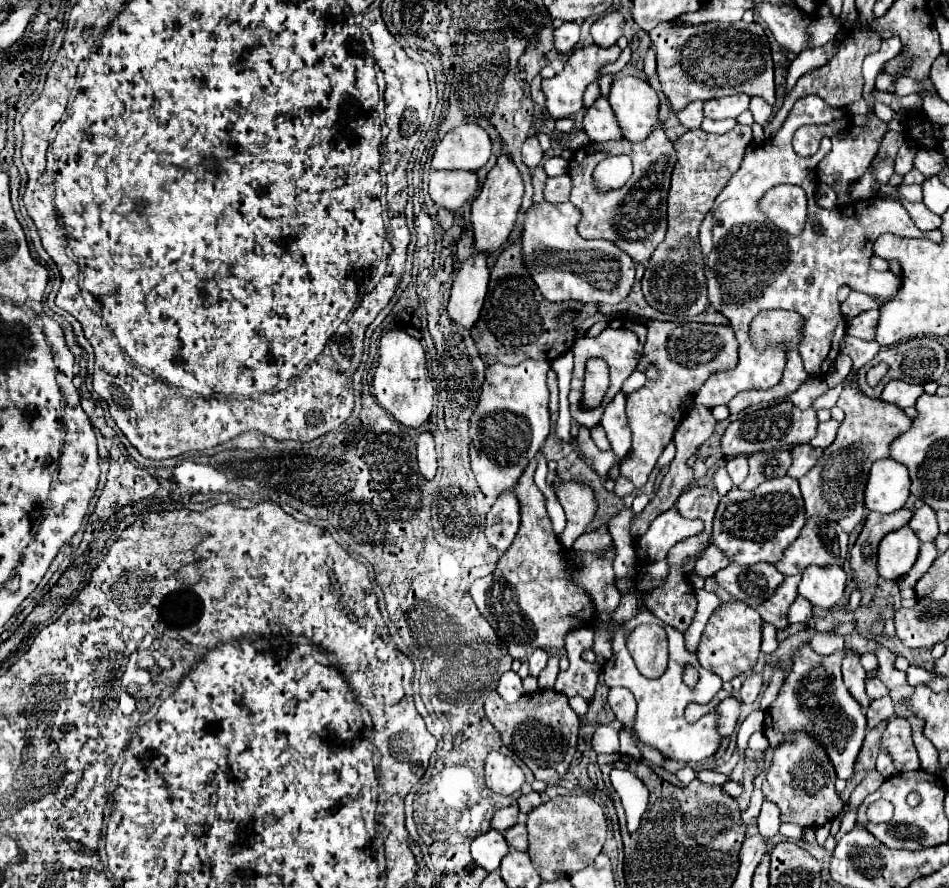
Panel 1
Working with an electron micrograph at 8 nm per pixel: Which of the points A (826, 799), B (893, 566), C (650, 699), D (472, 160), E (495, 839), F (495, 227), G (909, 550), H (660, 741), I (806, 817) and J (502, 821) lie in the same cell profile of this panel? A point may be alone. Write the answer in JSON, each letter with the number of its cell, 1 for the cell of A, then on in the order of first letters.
{"A":1,"B":2,"C":3,"D":4,"E":5,"F":6,"G":2,"H":3,"I":1,"J":7}

